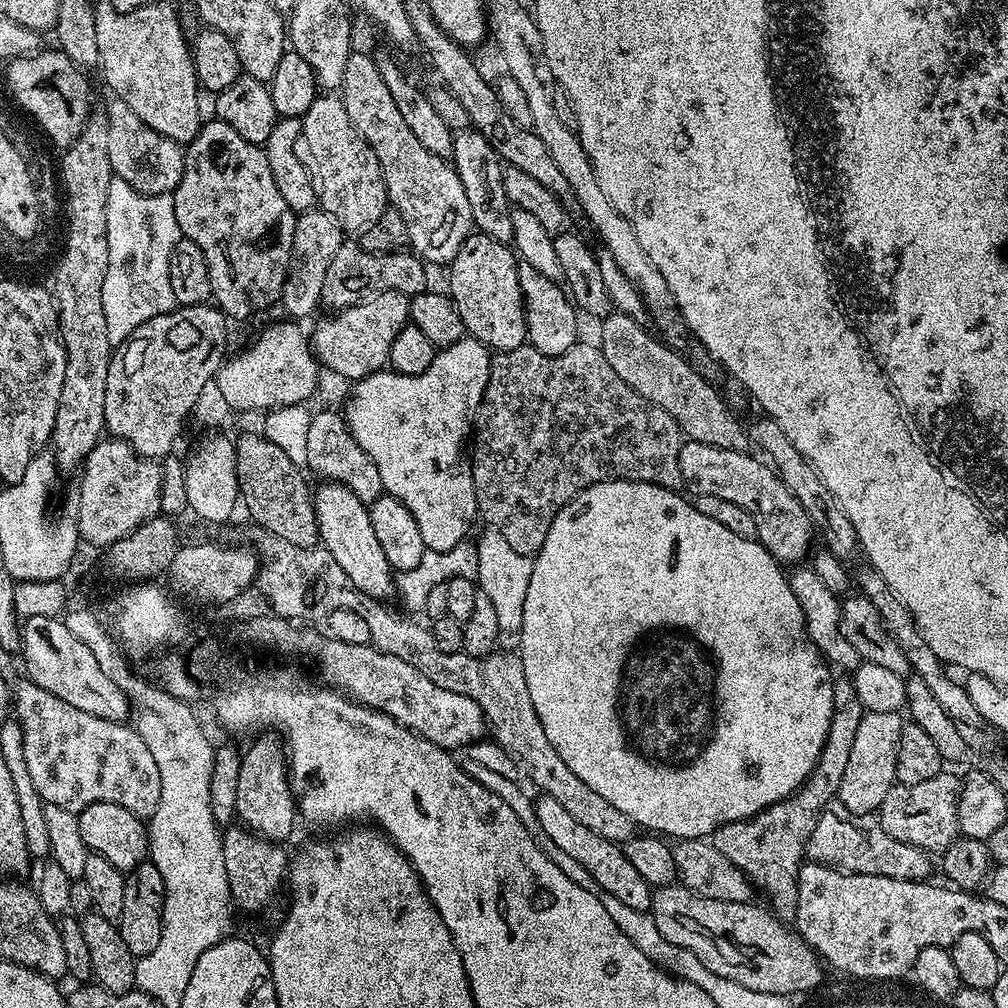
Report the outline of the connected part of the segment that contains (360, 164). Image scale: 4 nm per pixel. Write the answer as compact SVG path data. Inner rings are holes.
M317 95L302 118L298 148L316 184L319 207L334 214L345 233L359 234L382 218L390 205L380 163L364 136L358 134L354 122L350 122L350 114L346 114L346 106L339 95Z

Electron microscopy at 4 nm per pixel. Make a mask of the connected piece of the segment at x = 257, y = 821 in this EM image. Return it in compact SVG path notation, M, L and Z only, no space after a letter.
M260 734L253 740L256 741L248 749L245 747L240 757L236 820L265 840L284 842L292 827L298 824L298 809L288 779L286 748L272 734Z

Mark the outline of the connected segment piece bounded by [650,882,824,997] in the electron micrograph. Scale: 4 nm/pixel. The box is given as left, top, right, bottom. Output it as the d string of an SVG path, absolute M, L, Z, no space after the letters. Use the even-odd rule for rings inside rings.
M673 882L666 887L653 891L650 911L655 926L666 941L690 950L702 966L727 978L732 982L741 983L750 990L764 994L782 994L795 996L798 992L811 993L823 983L823 963L812 947L799 936L787 923L777 919L767 908L756 906L754 902L722 902L721 899L702 898L694 895L679 883Z

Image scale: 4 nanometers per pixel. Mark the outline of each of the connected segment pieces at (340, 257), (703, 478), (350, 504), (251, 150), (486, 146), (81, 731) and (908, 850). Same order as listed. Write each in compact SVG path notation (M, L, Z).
M348 238L342 246L338 246L338 254L330 261L330 267L326 270L326 278L322 281L322 294L320 295L321 305L328 310L339 310L342 308L356 307L357 297L352 297L352 292L364 292L360 294L375 294L378 292L403 292L405 296L411 298L425 291L428 276L424 273L426 269L425 261L421 260L415 252L411 250L401 250L398 252L366 252L360 247L355 239Z
M690 439L681 443L678 454L678 466L682 466L687 491L696 496L714 494L714 498L726 498L726 502L742 506L742 510L754 518L756 539L761 546L782 566L799 565L803 561L800 559L809 555L808 547L812 544L814 533L812 519L802 508L802 502L798 502L798 498L794 498L794 494L790 494L781 482L776 469L760 460L755 460L748 452L722 450L718 446L706 446Z
M331 482L321 483L321 488L315 489L312 497L314 514L316 515L316 530L319 543L334 557L334 562L346 570L350 582L358 586L370 598L387 601L388 595L396 592L394 569L386 562L386 553L374 535L374 525L370 523L368 505L362 503L346 486Z
M215 118L205 119L196 137L184 148L182 178L176 191L171 193L171 198L181 237L193 240L198 250L206 254L212 300L225 317L233 321L244 320L279 301L282 286L288 277L288 267L292 265L297 213L286 206L286 198L282 198L278 185L274 183L270 162L261 145L246 142L246 138L242 138L234 126L226 126L226 122Z
M469 126L453 135L450 163L462 182L462 190L466 190L466 199L470 201L470 214L475 231L486 234L503 244L511 245L514 234L512 217L514 206L506 198L505 165L494 150L494 146L490 146L490 142L486 142L484 135Z
M25 683L25 688L16 696L15 719L24 735L26 766L30 769L30 778L34 778L34 787L45 804L62 806L62 810L79 813L94 802L114 802L126 806L136 816L151 818L158 810L158 798L162 798L162 778L158 778L158 766L150 746L142 742L135 727L124 722L110 722L106 718L94 718L86 710L77 710L70 702L54 698L37 684Z
M829 806L821 812L814 834L810 834L806 845L806 856L813 864L825 864L840 872L881 876L895 880L924 882L932 872L933 857L918 846L898 842L882 830L880 817L876 814L850 814L850 810Z

